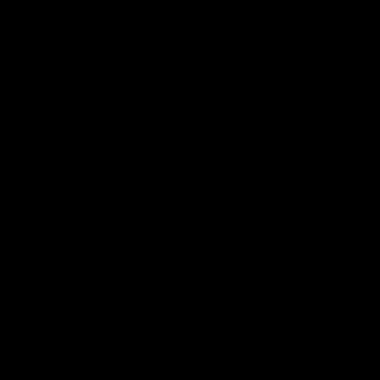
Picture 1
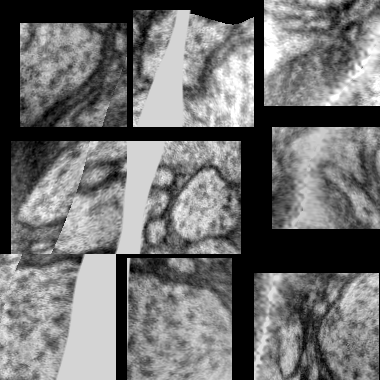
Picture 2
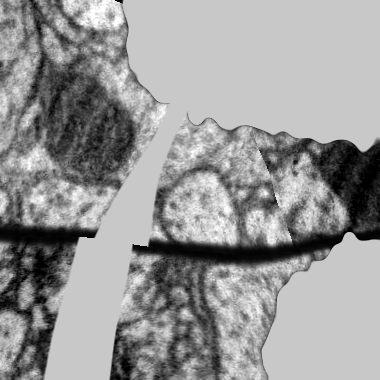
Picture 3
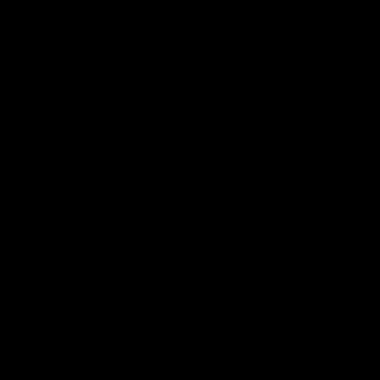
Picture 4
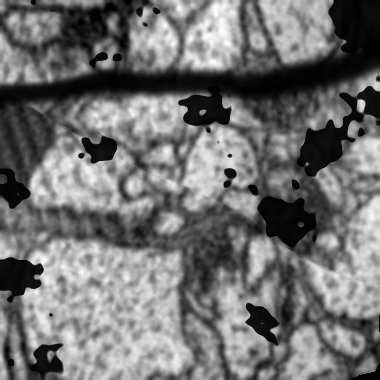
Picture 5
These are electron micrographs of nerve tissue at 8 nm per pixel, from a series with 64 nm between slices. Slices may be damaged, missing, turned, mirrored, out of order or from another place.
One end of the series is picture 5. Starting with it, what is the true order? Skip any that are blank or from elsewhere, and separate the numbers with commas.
5, 2, 3

